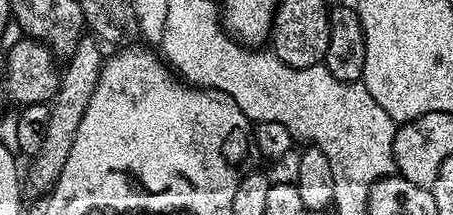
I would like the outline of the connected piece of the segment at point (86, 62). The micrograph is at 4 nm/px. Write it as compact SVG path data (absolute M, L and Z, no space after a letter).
M84 37L76 45L76 53L72 53L65 60L66 67L64 63L58 77L58 91L49 104L48 130L44 137L44 145L40 153L29 160L30 168L27 171L25 168L24 171L24 191L27 196L45 196L54 190L54 183L60 177L60 169L64 169L64 161L68 161L76 129L80 129L80 121L84 121L88 101L92 101L92 93L96 93L104 62L101 49L103 50L97 38Z

